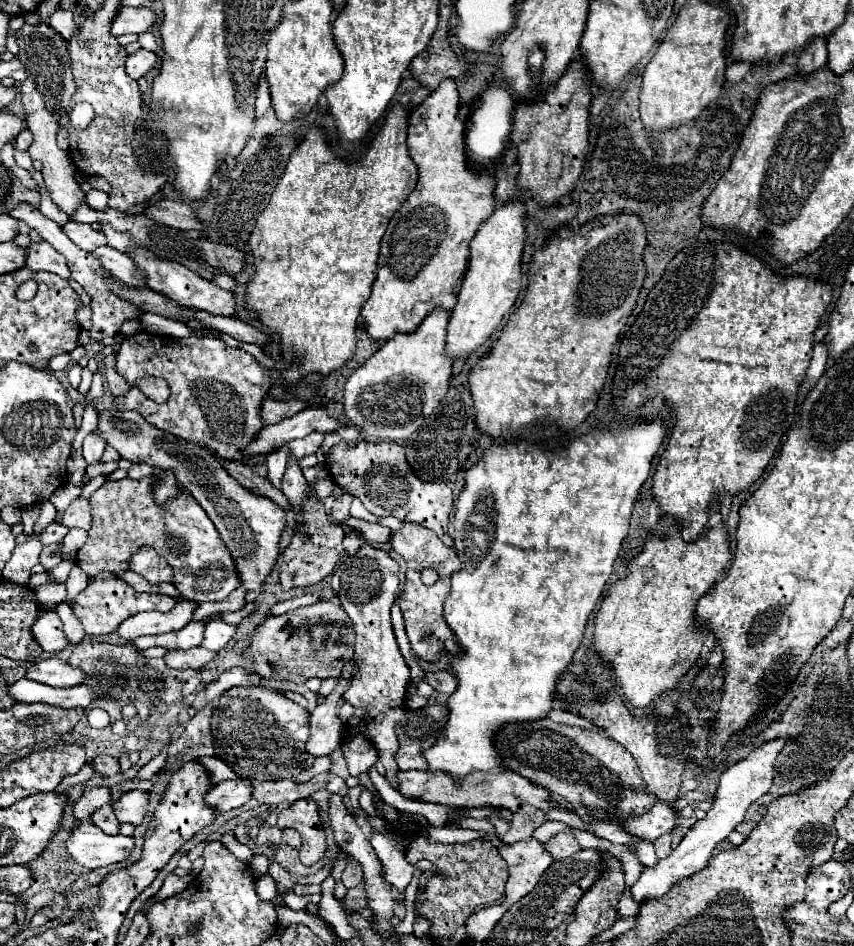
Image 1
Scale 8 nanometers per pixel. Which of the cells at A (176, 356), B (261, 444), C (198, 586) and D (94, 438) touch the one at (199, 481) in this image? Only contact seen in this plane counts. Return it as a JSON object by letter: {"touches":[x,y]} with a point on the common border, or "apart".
{"A":{"touches":[161,429]},"B":"apart","C":{"touches":[217,531]},"D":{"touches":[102,436]}}

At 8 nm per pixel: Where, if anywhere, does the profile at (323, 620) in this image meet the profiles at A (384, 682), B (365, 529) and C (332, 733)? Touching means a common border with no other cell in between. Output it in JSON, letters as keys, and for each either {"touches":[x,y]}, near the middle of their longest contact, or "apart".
{"A":{"touches":[352,626]},"B":"apart","C":{"touches":[343,666]}}

